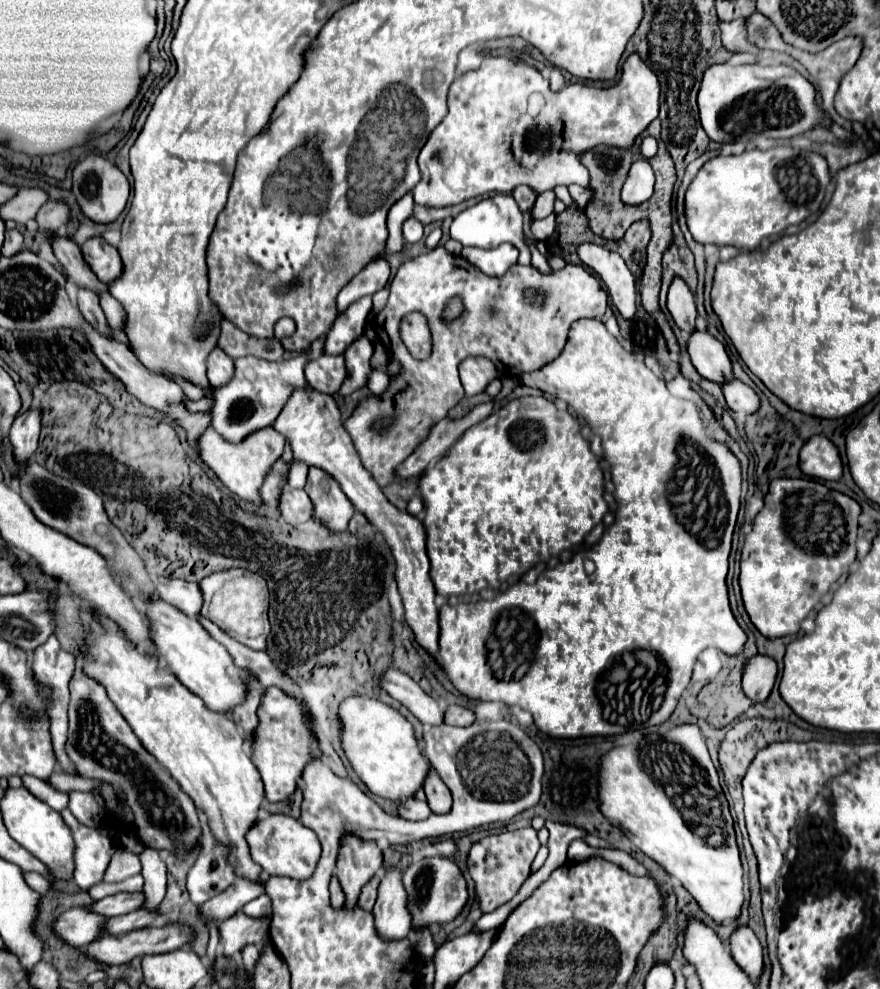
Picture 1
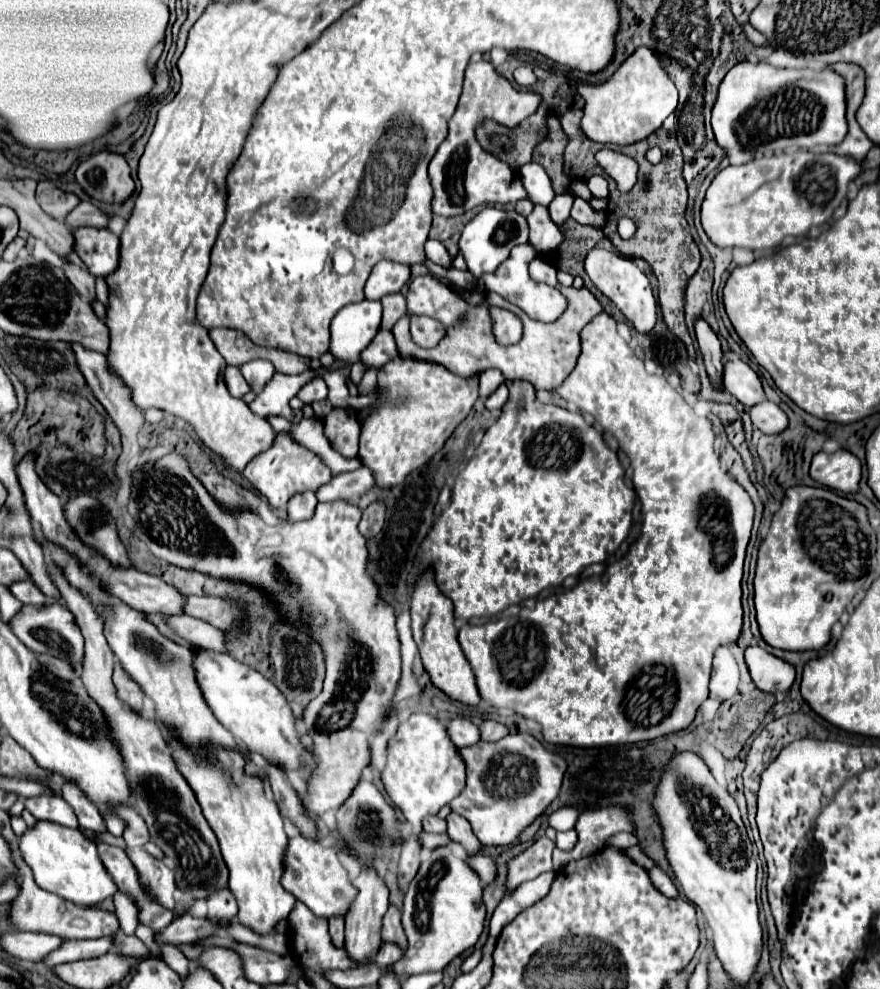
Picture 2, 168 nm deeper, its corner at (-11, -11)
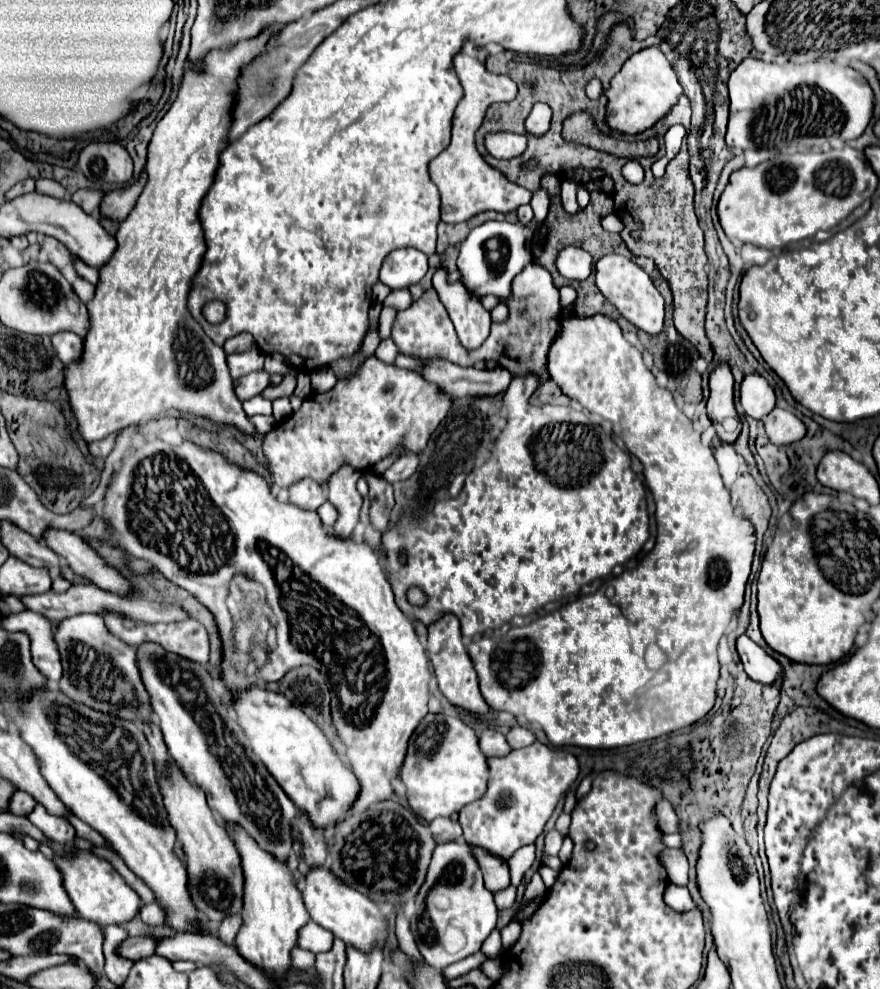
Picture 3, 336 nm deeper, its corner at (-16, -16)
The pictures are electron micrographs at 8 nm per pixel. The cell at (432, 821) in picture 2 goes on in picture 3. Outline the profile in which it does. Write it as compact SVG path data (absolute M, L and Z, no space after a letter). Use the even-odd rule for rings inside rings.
M436 818L430 822L430 832L436 838L436 842L448 842L462 838L462 828L458 822L450 818Z

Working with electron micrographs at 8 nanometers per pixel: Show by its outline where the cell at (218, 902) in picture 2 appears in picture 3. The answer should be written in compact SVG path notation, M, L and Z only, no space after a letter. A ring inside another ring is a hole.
M238 914L224 918L222 924L220 924L220 928L218 928L218 936L220 936L226 944L232 944L234 938L236 938L236 932L238 932L238 928L240 928L240 924L242 924L242 916L238 916Z

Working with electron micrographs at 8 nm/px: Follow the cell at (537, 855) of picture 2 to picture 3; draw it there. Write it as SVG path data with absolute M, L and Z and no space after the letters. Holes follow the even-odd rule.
M550 830L550 832L546 834L546 846L544 846L544 852L546 852L548 856L558 856L560 848L562 848L562 836L560 836L556 830Z

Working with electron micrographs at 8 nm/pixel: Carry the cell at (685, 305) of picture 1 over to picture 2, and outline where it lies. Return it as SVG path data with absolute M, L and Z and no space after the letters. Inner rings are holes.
M697 319L695 323L695 335L699 341L699 349L703 355L703 363L707 367L707 375L713 381L717 389L723 389L721 385L721 375L723 375L723 351L721 351L721 341L713 333L713 329L703 321Z

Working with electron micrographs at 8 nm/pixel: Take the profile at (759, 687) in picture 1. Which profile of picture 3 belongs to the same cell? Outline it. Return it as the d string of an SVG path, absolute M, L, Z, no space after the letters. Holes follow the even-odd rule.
M742 634L736 640L736 648L744 664L744 670L752 680L760 684L774 684L784 676L782 666L772 656L768 656L756 642L752 642L746 634Z

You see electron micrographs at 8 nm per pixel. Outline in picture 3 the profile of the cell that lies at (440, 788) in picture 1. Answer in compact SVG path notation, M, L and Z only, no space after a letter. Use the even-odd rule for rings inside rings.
M472 848L472 856L476 856L476 862L480 864L480 870L484 874L484 884L490 892L502 890L510 884L506 860L500 860L498 856L492 856L490 852L484 852L480 848Z

